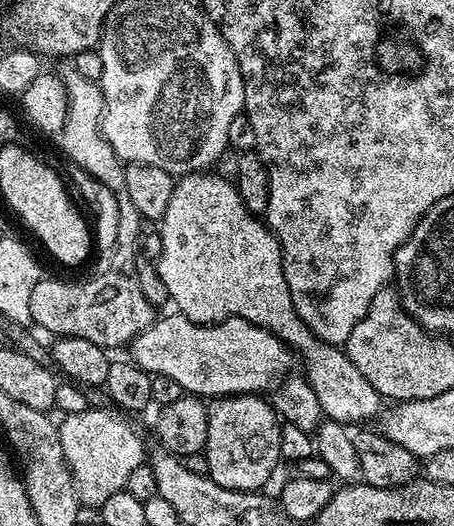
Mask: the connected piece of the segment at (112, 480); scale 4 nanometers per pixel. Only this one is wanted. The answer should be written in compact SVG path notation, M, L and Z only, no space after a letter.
M88 408L85 412L68 414L65 422L58 426L61 452L71 470L79 501L84 507L98 508L105 504L113 492L126 487L133 468L145 462L142 436L135 431L133 423L123 419L126 417L122 413L111 410Z

